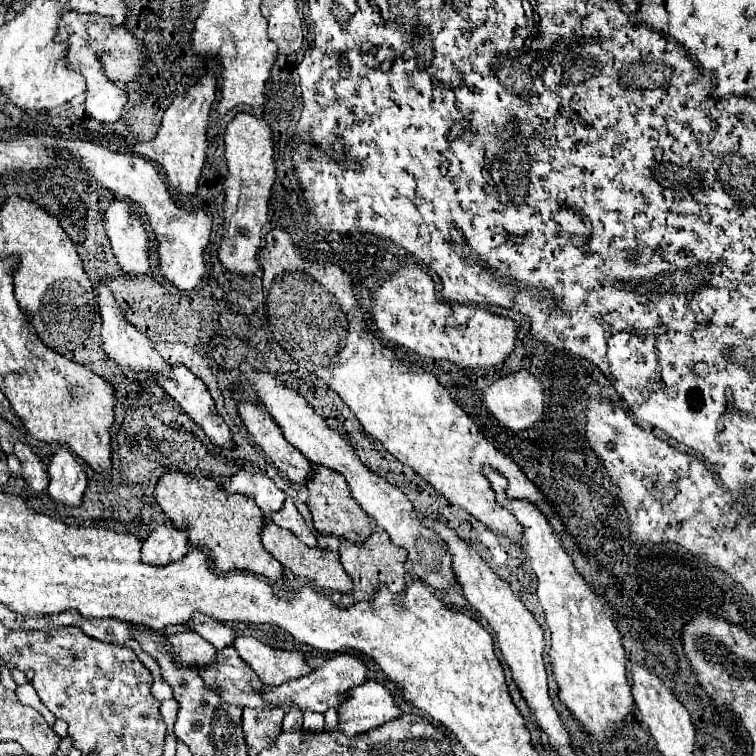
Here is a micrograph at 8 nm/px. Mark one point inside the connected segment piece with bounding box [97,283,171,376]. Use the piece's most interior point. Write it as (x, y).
(122, 342)

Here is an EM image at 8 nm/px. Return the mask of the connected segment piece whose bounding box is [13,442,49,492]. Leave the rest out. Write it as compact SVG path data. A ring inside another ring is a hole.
M17 442L15 444L15 454L21 462L21 476L29 482L29 486L35 490L35 492L41 492L47 488L49 484L49 472L45 468L45 462L41 456L37 456L27 444L23 442Z

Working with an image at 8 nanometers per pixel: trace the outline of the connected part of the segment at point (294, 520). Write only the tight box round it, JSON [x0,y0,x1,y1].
[271,498,317,546]

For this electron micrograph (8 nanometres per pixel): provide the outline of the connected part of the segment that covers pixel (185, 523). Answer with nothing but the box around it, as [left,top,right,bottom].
[153,472,283,580]

